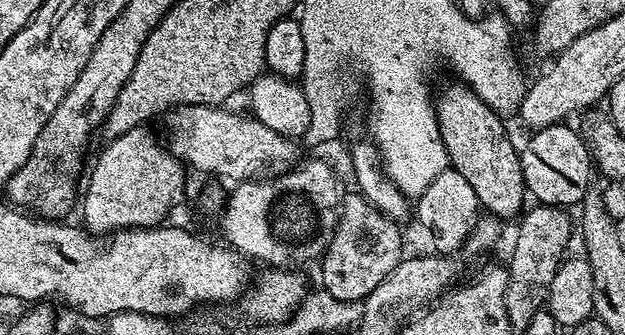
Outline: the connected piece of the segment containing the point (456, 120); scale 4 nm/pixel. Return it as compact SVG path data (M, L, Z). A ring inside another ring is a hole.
M453 83L442 94L437 94L440 139L444 139L449 168L455 169L476 193L481 208L489 216L505 219L517 218L528 201L522 158L519 146L514 146L503 118L480 95L461 83Z

